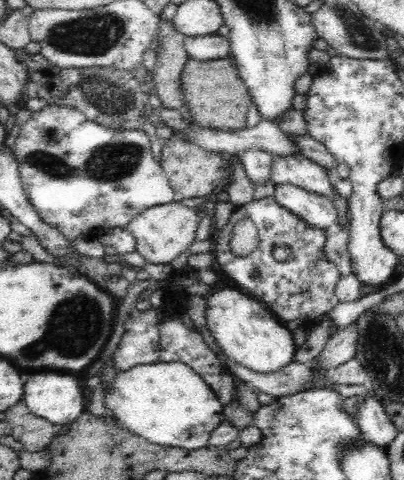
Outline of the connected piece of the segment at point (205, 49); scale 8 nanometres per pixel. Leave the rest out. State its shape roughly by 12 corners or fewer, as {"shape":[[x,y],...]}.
{"shape":[[217,34],[185,36],[191,59],[234,57],[230,40]]}

